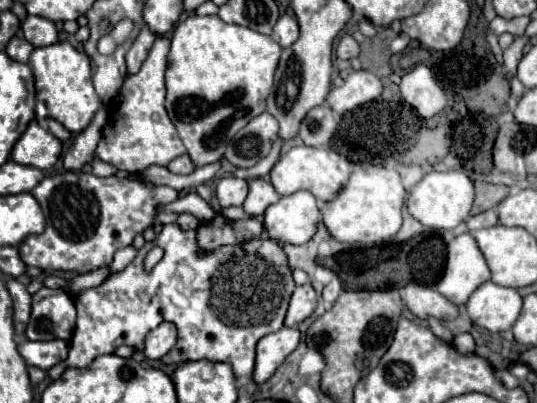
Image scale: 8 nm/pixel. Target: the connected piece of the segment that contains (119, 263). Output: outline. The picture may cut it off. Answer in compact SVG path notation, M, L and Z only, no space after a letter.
M126 246L126 248L122 248L122 250L118 250L116 254L114 254L114 262L110 264L110 270L112 270L112 274L114 272L120 272L120 270L124 270L132 260L134 260L134 256L136 256L136 248L134 246Z

